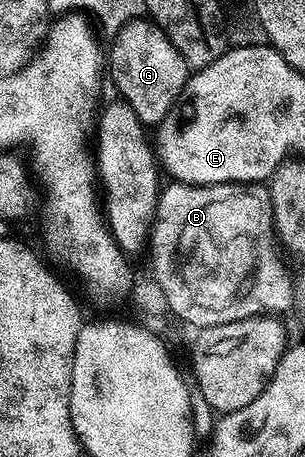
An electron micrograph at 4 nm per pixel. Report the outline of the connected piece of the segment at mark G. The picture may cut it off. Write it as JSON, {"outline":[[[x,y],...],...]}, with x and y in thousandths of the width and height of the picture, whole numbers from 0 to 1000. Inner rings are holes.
{"outline":[[[492,37],[430,42],[403,61],[374,70],[367,85],[377,88],[364,94],[364,112],[357,103],[357,164],[361,171],[364,164],[377,171],[377,190],[390,197],[380,201],[416,225],[436,230],[436,243],[449,247],[449,256],[469,271],[518,274],[531,269],[541,254],[564,249],[567,236],[584,228],[587,210],[597,208],[613,184],[620,149],[607,125],[593,125],[593,116],[567,98],[567,90],[554,90],[548,74]]]}

